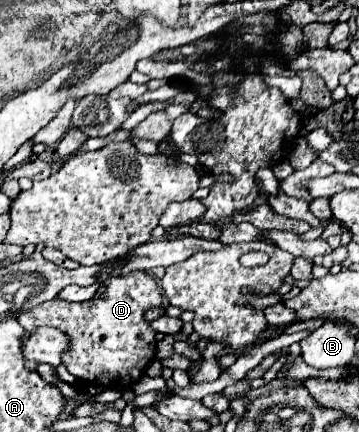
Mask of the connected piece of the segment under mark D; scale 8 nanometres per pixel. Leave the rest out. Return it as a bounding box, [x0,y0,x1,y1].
[17,271,161,389]

